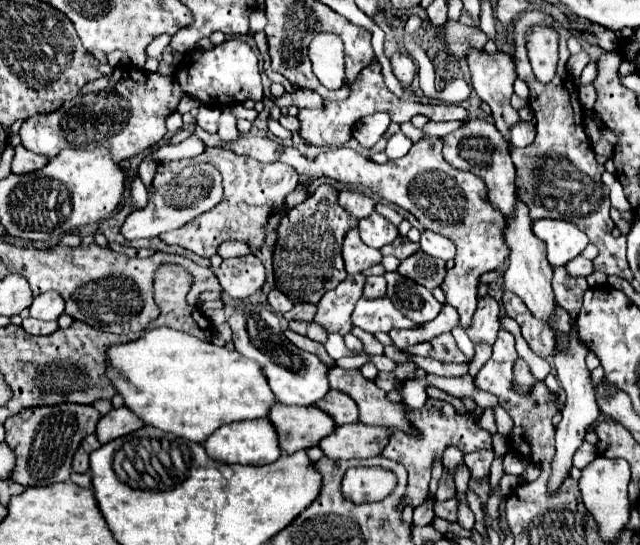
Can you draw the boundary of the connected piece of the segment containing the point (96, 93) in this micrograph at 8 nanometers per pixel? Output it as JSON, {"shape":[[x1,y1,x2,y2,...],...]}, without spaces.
{"shape":[[120,65,110,77,90,81,80,89,78,97,66,101,58,111,26,119,20,127,20,139,26,149,48,159,56,157,62,149,88,151,104,147,120,163,156,145,166,135,164,121,176,111,180,99,182,89,174,77]]}

